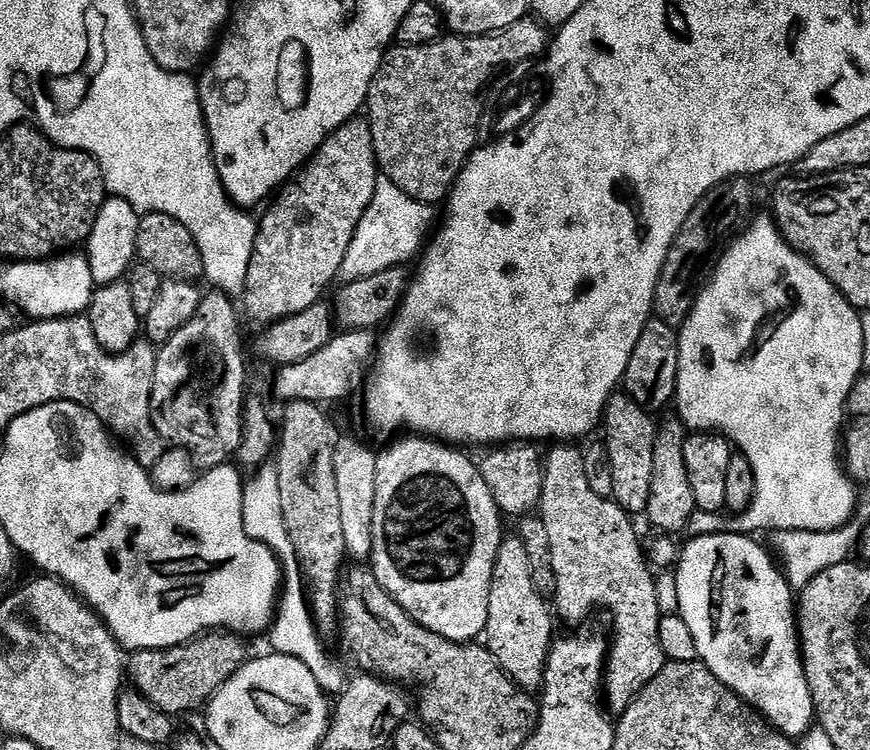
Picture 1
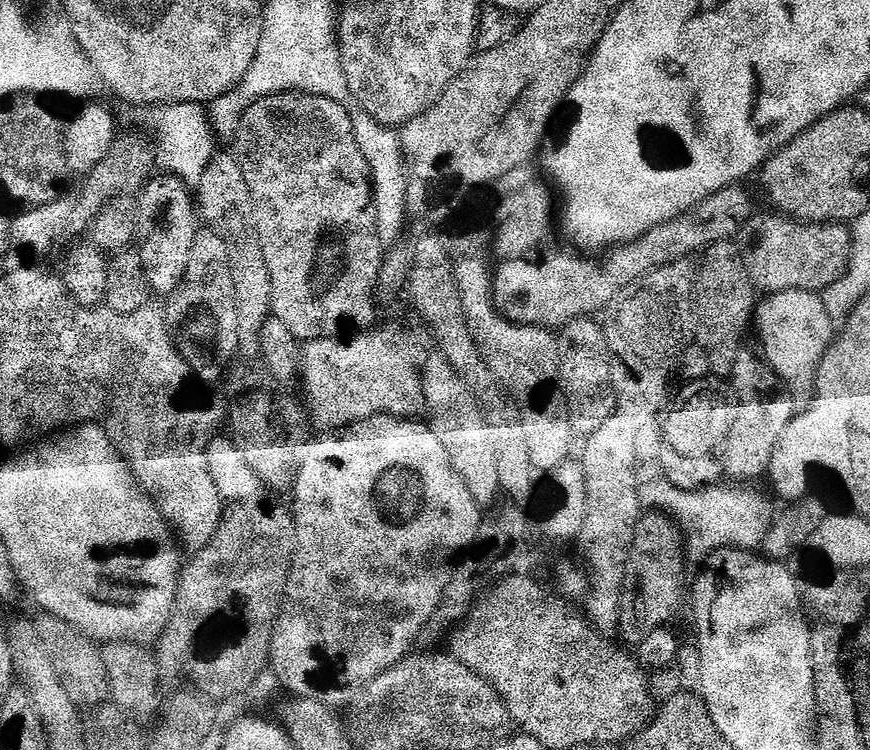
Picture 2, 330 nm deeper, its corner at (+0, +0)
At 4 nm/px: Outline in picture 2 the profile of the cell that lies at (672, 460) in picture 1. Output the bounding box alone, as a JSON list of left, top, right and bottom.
[618,511,688,645]

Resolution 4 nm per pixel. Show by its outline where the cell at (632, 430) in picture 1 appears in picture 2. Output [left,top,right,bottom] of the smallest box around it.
[558,318,616,434]

